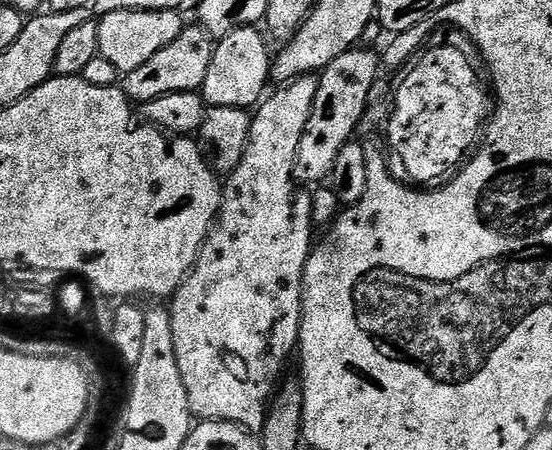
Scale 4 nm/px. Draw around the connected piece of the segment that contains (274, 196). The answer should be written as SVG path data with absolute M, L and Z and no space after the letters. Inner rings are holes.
M303 75L300 79L290 80L280 91L272 90L270 94L266 96L254 108L251 115L251 135L247 139L247 148L245 153L241 157L241 161L237 165L237 169L226 176L225 186L223 188L223 203L219 206L219 217L215 220L215 226L211 228L211 232L207 235L207 240L204 241L203 247L199 251L199 256L195 262L194 267L191 268L191 272L187 274L186 279L175 291L175 294L171 296L169 300L169 310L171 313L171 320L173 321L173 349L177 349L177 369L181 369L181 381L185 381L185 393L189 397L189 405L191 406L192 416L199 421L210 421L212 423L235 423L238 427L245 428L246 431L252 433L262 432L265 421L267 420L268 406L276 394L277 384L280 382L279 374L283 371L283 366L287 363L287 358L292 358L293 352L296 350L299 341L299 322L303 316L303 274L305 273L305 265L307 259L311 255L311 249L313 246L313 238L311 239L311 199L307 195L295 195L295 187L297 188L297 180L295 177L295 162L297 161L297 149L301 145L301 137L307 132L307 126L309 125L309 117L311 116L311 110L313 109L313 101L317 97L317 85L319 84L318 78L315 75Z

